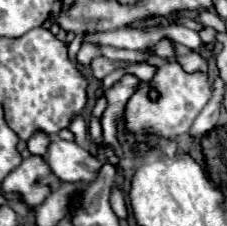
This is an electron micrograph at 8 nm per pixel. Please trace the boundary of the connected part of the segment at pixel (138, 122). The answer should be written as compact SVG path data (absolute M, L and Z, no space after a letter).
M167 63L159 67L155 77L149 81L161 97L157 101L147 99L147 87L141 87L125 107L125 123L133 133L153 133L161 137L177 137L191 129L195 117L211 99L211 85L205 73L185 73L179 63Z

